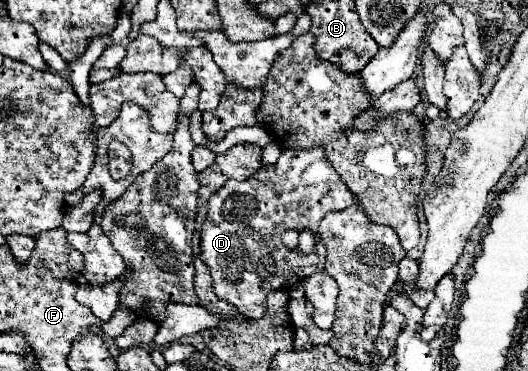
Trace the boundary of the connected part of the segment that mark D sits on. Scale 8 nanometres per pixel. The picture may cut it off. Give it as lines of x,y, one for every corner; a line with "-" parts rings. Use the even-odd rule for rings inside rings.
315,146
311,150
283,150
277,164
259,168
259,172
255,172
249,180
229,180
221,190
211,196
207,218
201,228
201,260
213,270
215,294
231,306
239,308
239,312
247,318
259,320
265,314
267,294
271,290
291,288
307,276
321,272
325,264
325,246
319,238
317,248
305,256
299,250
287,250
281,242
281,234
287,228
311,228
313,232
317,232
317,226
327,212
343,210
351,206
351,202
353,194
349,192
349,188
345,188
343,180
337,176
329,160
325,160
325,150
321,146

